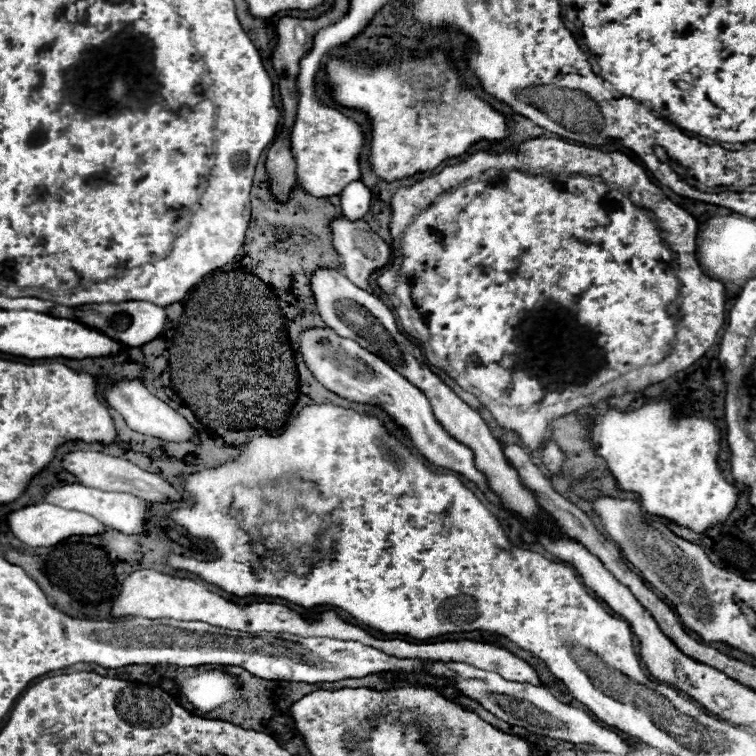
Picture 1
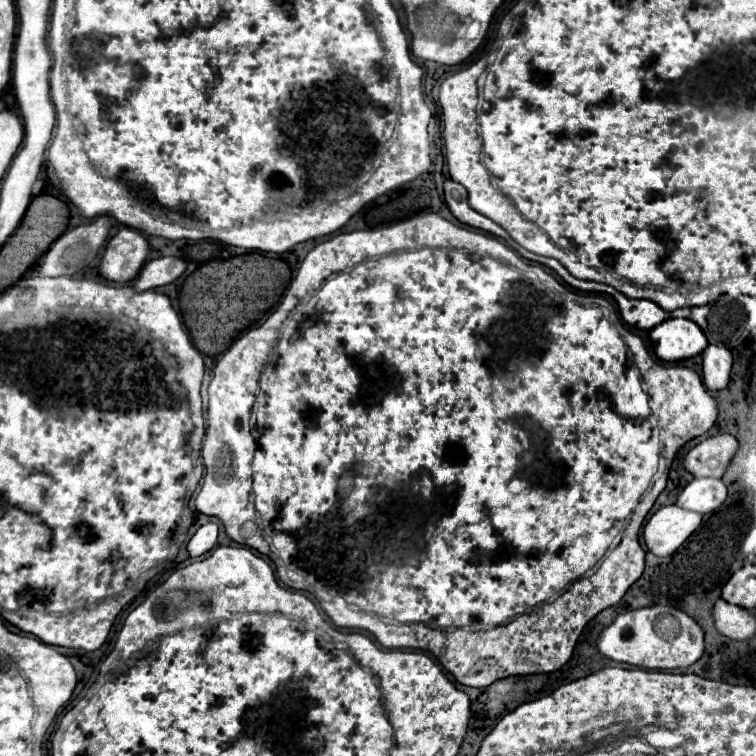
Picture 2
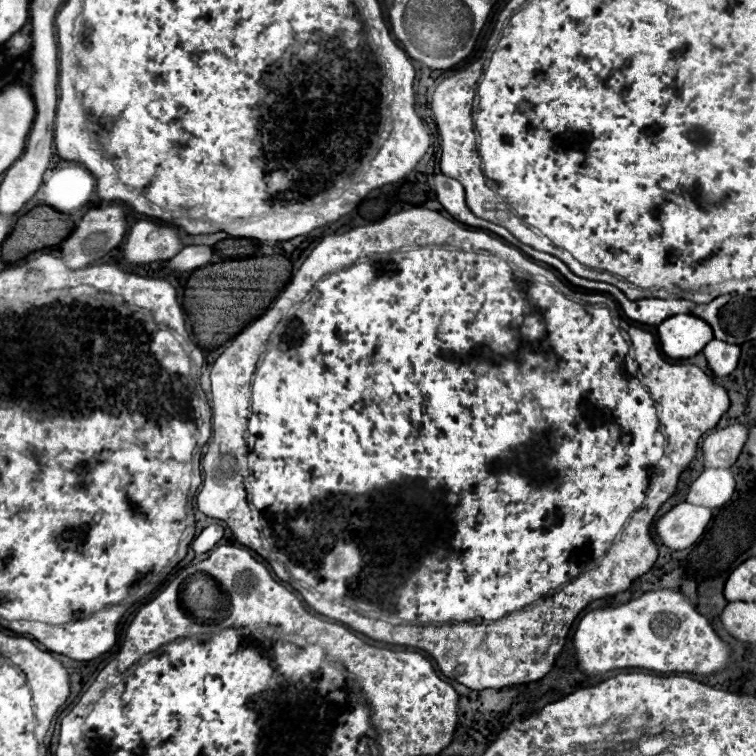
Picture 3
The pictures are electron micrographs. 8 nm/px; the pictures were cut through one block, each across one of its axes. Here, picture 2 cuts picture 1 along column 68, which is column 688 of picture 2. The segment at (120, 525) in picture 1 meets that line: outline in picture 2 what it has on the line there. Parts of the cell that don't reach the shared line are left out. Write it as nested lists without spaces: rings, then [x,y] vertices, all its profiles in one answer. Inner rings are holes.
[[[696,478],[678,496],[676,504],[700,514],[714,512],[726,500],[726,486],[720,478]]]

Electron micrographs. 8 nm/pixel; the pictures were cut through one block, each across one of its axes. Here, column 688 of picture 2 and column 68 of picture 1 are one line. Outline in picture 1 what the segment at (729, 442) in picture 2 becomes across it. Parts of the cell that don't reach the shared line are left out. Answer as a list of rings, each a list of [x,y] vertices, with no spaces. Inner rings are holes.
[[[72,450],[66,452],[62,458],[64,470],[74,474],[78,478],[80,484],[84,486],[92,486],[92,488],[100,488],[100,490],[124,490],[128,494],[134,494],[138,498],[144,498],[148,502],[170,502],[170,500],[180,500],[180,492],[170,486],[160,474],[152,474],[152,472],[144,472],[138,466],[134,466],[132,462],[124,460],[124,458],[116,458],[104,452],[90,452],[90,450]]]

